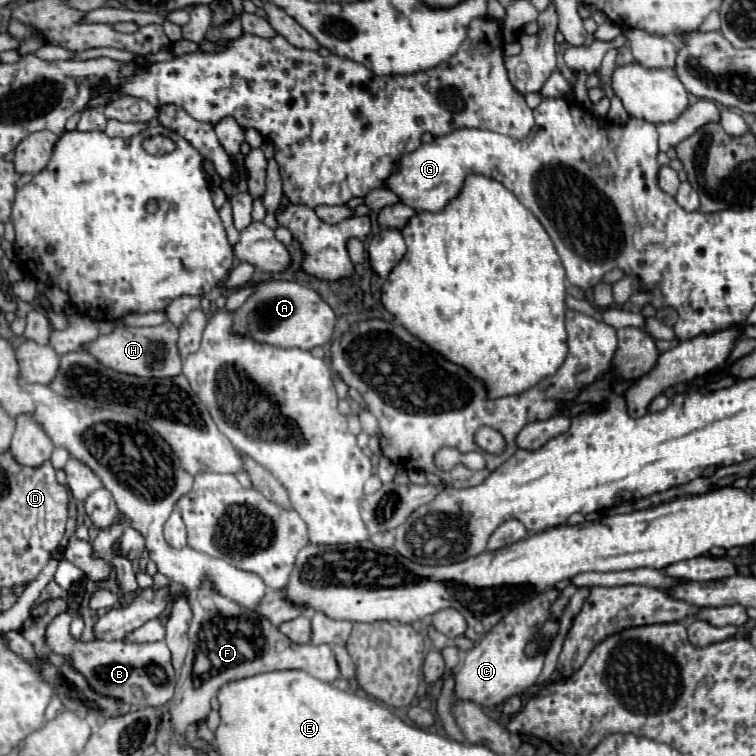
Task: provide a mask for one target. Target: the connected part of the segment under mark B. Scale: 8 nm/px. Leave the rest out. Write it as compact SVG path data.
M61 613L47 629L47 647L57 653L71 657L75 671L79 671L89 687L103 695L121 701L127 707L157 707L165 705L175 691L177 673L171 665L171 651L165 641L155 643L125 643L125 641L89 641L81 643L69 633L71 615Z

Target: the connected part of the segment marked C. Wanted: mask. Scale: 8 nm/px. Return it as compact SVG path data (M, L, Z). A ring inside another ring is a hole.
M549 589L537 599L531 599L529 603L513 609L505 619L501 619L501 623L497 623L497 627L493 627L493 631L489 631L489 635L485 635L477 643L477 647L467 651L463 667L459 667L455 673L457 699L473 701L483 707L495 707L509 697L523 693L537 681L543 669L545 653L541 651L537 657L527 657L525 647L529 641L539 641L539 629L549 617L553 617L549 613L549 607L557 599L557 595L559 591Z

